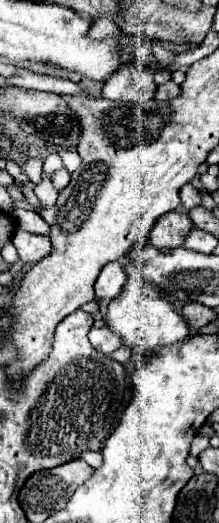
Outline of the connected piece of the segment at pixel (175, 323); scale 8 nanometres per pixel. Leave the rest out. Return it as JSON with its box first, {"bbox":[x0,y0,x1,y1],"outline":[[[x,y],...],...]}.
{"bbox":[107,257,189,355],"outline":[[[123,257],[123,269],[129,277],[129,283],[123,287],[123,291],[119,293],[119,297],[115,297],[109,307],[107,307],[107,327],[121,337],[121,343],[129,349],[141,349],[145,351],[145,355],[151,355],[155,349],[189,339],[189,327],[183,321],[183,317],[179,313],[173,311],[171,303],[163,297],[153,297],[153,295],[161,295],[157,291],[157,287],[153,287],[151,283],[147,283],[141,275],[139,269],[129,267],[129,259]]]}

